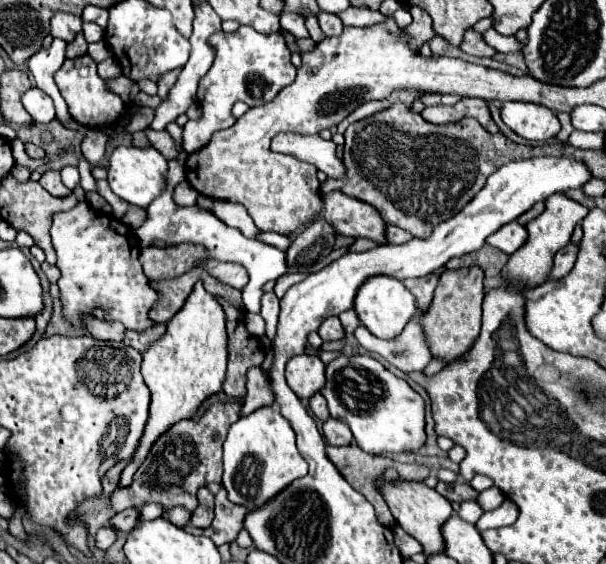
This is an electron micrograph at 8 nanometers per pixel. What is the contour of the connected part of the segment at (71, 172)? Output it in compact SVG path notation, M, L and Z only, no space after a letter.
M72 165L64 167L64 169L60 171L60 175L62 175L62 183L64 183L68 189L74 189L74 187L76 187L76 183L80 181L78 169L76 169L76 167L72 167Z

